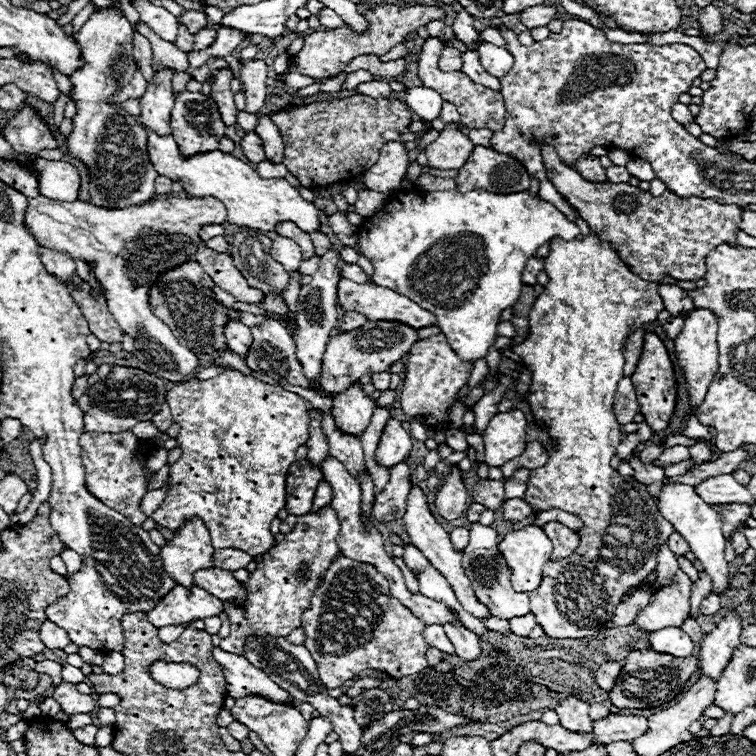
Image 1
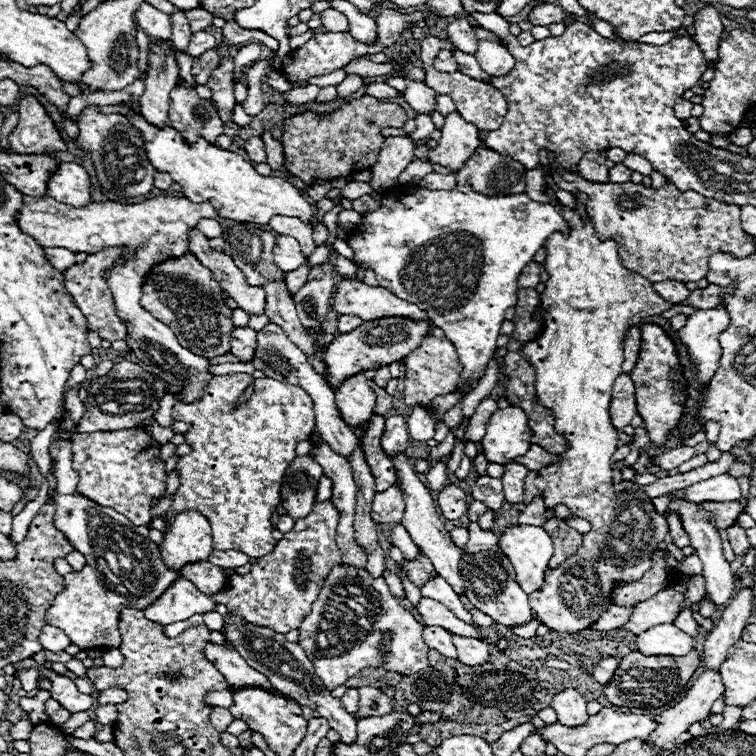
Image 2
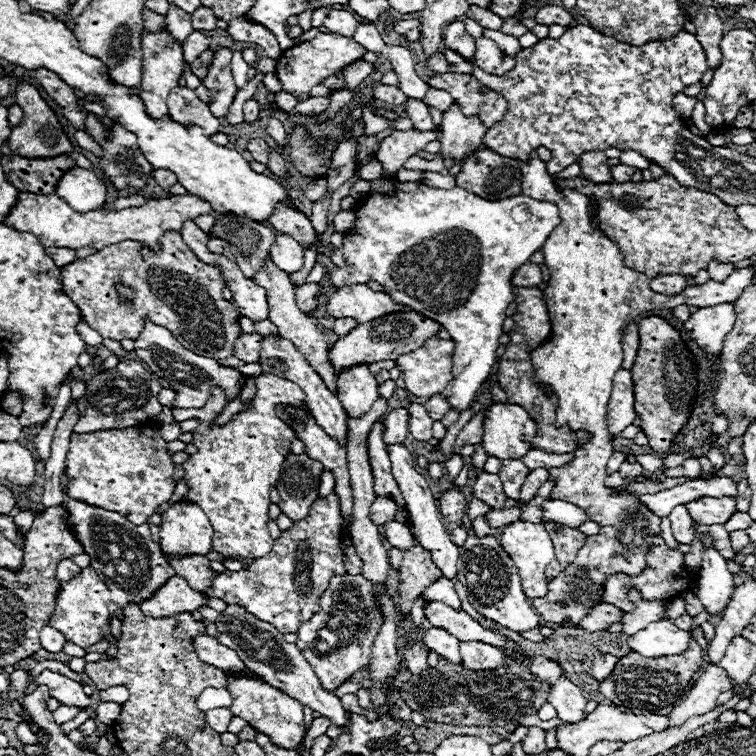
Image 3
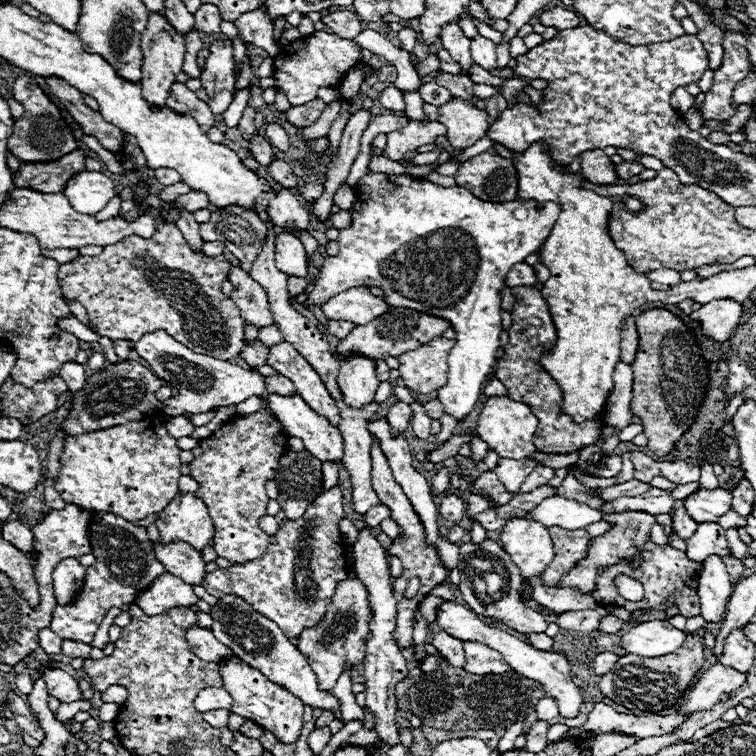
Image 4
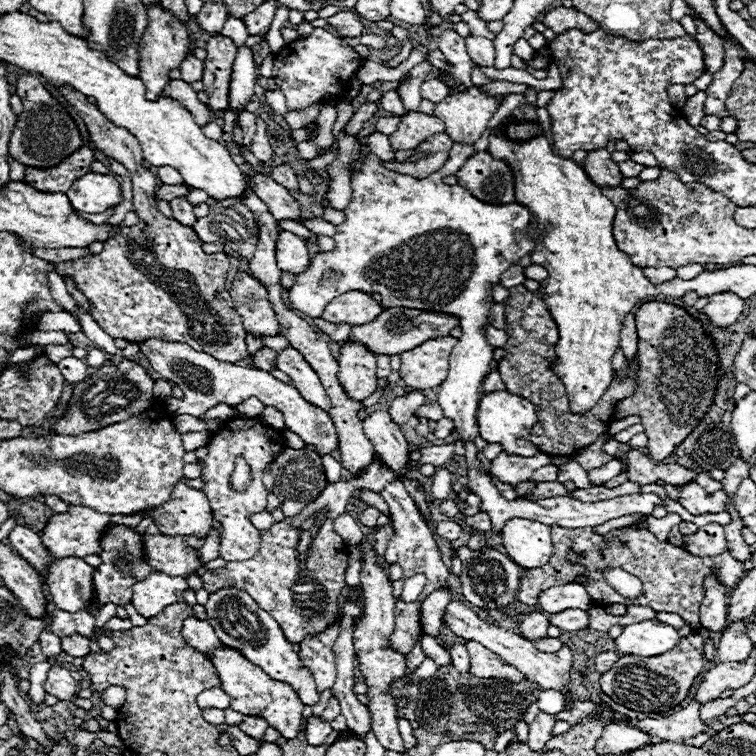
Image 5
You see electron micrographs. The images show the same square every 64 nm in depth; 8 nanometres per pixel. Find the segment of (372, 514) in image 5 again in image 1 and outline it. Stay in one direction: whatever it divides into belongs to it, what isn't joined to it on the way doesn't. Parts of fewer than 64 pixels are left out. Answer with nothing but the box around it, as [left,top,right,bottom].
[372,460,410,522]

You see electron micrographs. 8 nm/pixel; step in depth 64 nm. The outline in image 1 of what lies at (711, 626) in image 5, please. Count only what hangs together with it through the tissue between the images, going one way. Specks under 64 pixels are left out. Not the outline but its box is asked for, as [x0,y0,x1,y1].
[658,484,728,596]

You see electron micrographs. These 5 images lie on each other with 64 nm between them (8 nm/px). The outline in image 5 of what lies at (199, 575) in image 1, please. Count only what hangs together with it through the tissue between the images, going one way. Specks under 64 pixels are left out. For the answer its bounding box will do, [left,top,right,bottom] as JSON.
[144,534,200,576]

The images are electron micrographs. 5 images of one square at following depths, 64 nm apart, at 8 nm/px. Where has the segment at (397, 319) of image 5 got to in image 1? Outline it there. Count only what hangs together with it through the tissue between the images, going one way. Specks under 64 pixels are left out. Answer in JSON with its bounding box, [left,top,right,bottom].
[322,320,418,394]

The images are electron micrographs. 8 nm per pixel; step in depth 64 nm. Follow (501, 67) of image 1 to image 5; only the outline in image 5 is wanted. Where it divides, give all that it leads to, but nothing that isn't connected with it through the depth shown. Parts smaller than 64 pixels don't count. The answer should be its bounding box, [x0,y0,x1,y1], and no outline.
[466,36,494,66]

